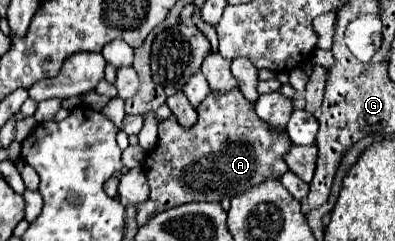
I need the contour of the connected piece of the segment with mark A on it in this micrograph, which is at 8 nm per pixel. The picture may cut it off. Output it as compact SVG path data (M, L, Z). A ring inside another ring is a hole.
M231 91L231 93L223 95L223 97L215 97L215 95L211 93L211 95L207 95L207 99L199 105L199 119L197 119L197 123L195 123L191 129L185 131L185 129L175 121L175 117L169 117L167 121L163 121L163 123L159 125L159 141L157 141L155 149L151 149L151 151L147 153L147 157L145 157L145 161L143 161L143 171L145 171L145 175L147 175L147 183L149 183L149 187L151 187L151 195L149 195L149 199L147 199L143 205L139 205L139 209L137 209L137 223L139 223L139 225L145 225L151 217L155 217L155 213L163 213L165 209L171 209L171 207L177 207L177 205L183 205L183 203L193 203L193 201L221 201L223 197L235 197L235 195L243 193L245 189L253 187L255 183L265 181L265 179L281 179L281 175L287 173L287 165L285 165L285 161L283 161L283 155L287 153L289 147L291 147L289 137L287 137L287 135L281 135L281 137L279 137L279 135L269 133L267 123L263 123L263 121L255 115L255 109L249 105L249 101L243 97L243 93Z

